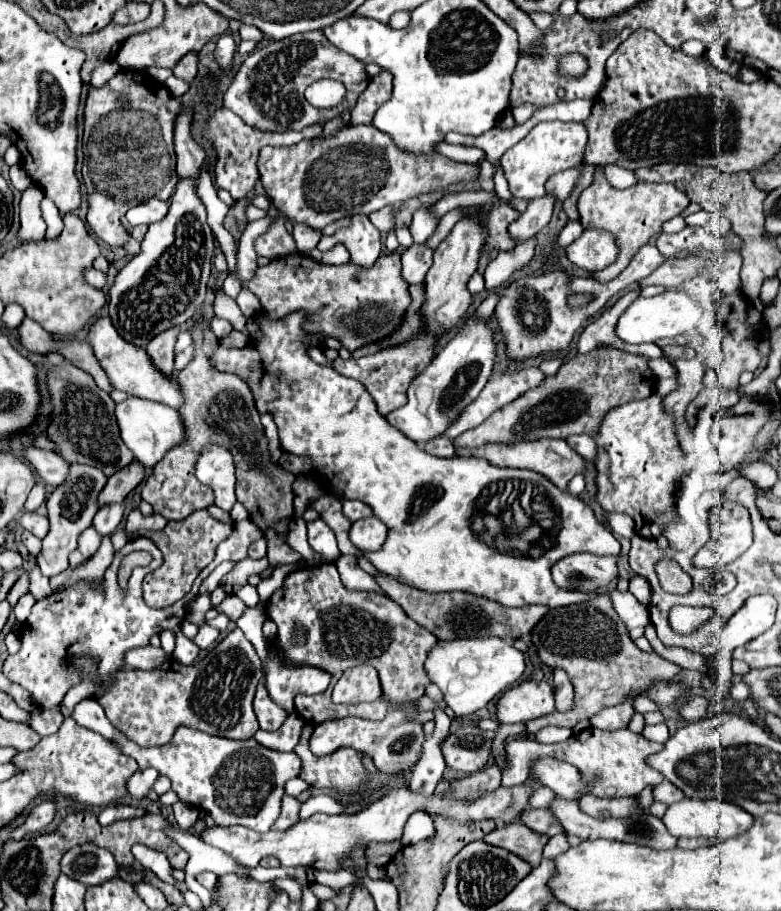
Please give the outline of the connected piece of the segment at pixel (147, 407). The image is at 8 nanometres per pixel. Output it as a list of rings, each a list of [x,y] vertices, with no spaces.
[[[130,396],[126,402],[116,406],[116,418],[124,444],[132,450],[134,458],[148,470],[154,468],[156,462],[160,462],[168,450],[186,440],[186,424],[182,424],[180,412],[160,402]]]

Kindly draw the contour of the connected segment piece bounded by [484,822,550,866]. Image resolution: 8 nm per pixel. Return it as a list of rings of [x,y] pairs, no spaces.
[[[514,822],[502,828],[496,828],[492,834],[488,834],[484,838],[488,844],[492,846],[500,846],[506,848],[508,852],[520,856],[522,860],[526,860],[532,866],[538,866],[542,860],[542,850],[544,844],[550,840],[548,836],[542,836],[534,830],[530,830],[528,826]]]

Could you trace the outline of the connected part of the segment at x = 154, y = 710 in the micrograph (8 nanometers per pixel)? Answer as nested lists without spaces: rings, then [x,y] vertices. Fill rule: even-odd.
[[[232,630],[204,660],[184,666],[172,660],[156,670],[120,670],[112,688],[98,698],[106,718],[142,748],[170,742],[178,726],[202,730],[214,736],[246,740],[258,730],[252,700],[262,678],[262,662],[242,630]]]

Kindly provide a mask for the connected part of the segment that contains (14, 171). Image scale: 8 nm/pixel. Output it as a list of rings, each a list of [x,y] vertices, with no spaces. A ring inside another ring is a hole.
[[[21,163],[10,167],[9,178],[13,187],[21,192],[25,191],[32,184]]]

